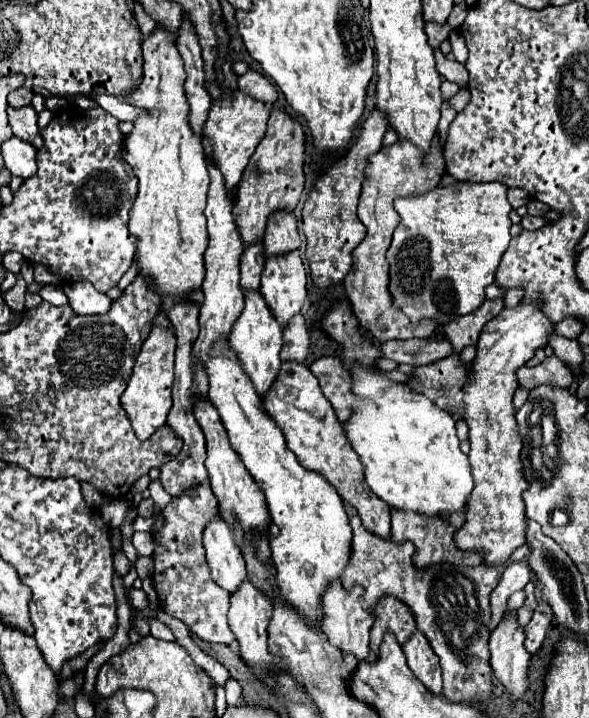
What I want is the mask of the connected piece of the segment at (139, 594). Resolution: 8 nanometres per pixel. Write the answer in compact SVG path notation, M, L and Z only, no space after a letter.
M130 589L128 591L128 599L130 599L130 603L132 603L134 609L148 607L148 597L146 597L146 593L142 589Z

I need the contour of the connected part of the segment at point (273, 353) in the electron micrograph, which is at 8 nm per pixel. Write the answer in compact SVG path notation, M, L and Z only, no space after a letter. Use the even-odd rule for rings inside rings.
M244 293L244 309L234 321L234 329L230 333L230 345L236 351L242 369L250 375L256 393L266 395L272 387L278 371L280 371L280 349L282 349L282 327L274 321L274 315L266 309L266 301L262 301L258 293Z

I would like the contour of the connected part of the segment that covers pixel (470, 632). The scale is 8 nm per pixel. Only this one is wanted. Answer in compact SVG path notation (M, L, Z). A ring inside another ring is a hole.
M344 501L350 525L352 525L352 549L350 549L350 565L346 573L342 573L342 583L350 589L354 583L364 587L362 601L374 613L374 607L382 595L394 595L402 603L406 603L416 615L418 629L426 635L432 651L440 657L442 677L444 677L444 697L450 701L486 701L492 693L492 667L490 667L490 651L488 651L488 623L490 623L490 593L498 585L502 571L516 561L524 561L528 549L522 545L514 551L514 557L506 565L452 565L452 563L436 563L430 567L416 567L412 563L412 555L416 551L414 543L394 543L390 539L376 537L366 531L356 517L356 509ZM484 573L494 573L494 581L488 583Z

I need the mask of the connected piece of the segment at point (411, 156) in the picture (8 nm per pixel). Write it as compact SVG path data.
M438 131L434 135L434 145L430 145L430 157L426 157L426 161L422 161L422 153L418 153L418 149L410 145L410 141L396 141L368 157L366 181L364 181L364 189L362 189L360 205L358 205L358 217L366 225L368 231L366 231L364 241L352 253L354 263L348 275L344 277L344 289L346 289L346 295L352 303L352 309L360 325L368 333L372 333L372 337L378 339L380 343L386 343L390 339L410 339L410 337L428 339L438 331L436 321L412 323L402 313L402 309L394 305L390 291L388 291L390 265L386 261L386 251L390 247L392 233L398 225L398 213L394 211L392 201L402 195L418 195L418 193L432 191L440 183L444 173L446 171L444 171L444 157L440 149Z

